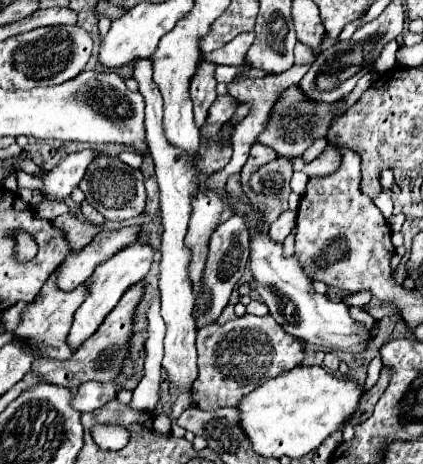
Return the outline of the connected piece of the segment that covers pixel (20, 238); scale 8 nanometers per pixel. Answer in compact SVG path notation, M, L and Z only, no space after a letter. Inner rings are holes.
M16 231L16 261L30 261L36 255L36 241L26 231Z

